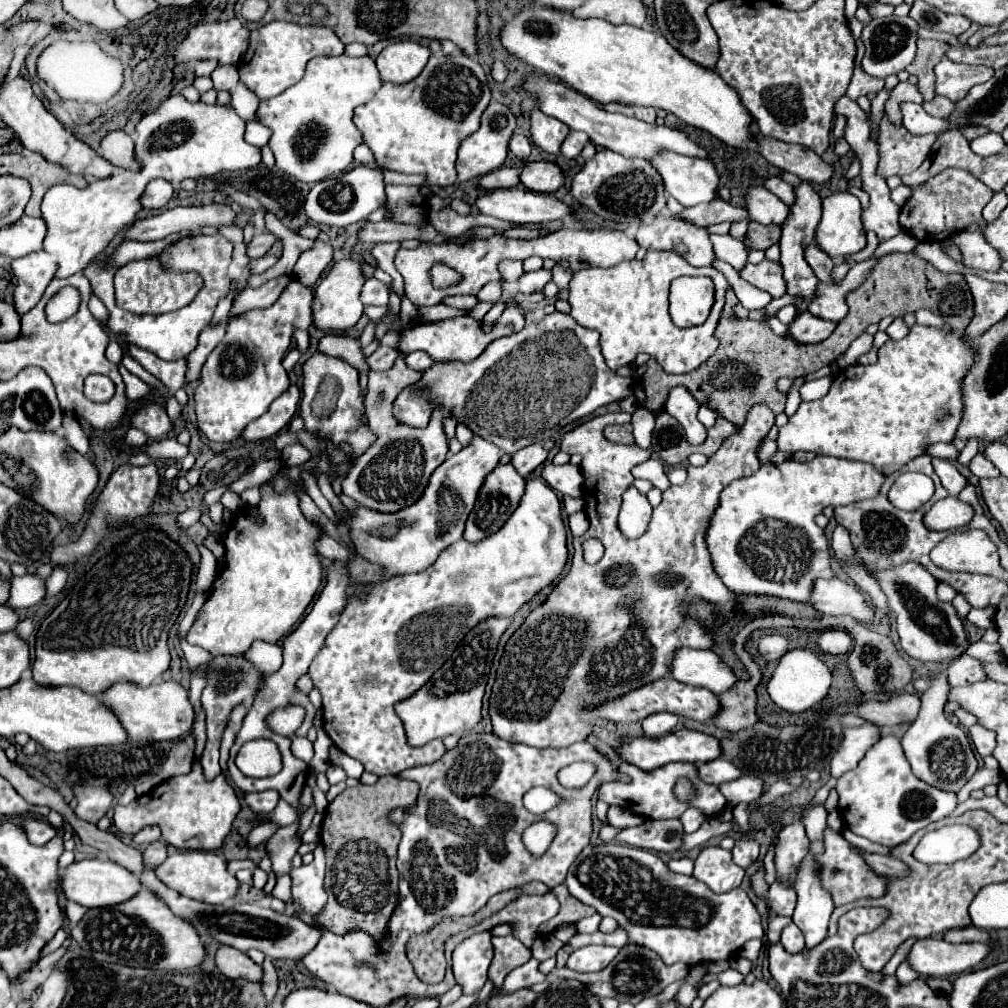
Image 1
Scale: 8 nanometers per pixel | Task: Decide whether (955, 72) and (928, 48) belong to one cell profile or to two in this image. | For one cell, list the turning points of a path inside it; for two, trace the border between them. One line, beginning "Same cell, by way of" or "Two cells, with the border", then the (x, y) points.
Two cells, with the border (936, 94), (934, 68), (945, 56)

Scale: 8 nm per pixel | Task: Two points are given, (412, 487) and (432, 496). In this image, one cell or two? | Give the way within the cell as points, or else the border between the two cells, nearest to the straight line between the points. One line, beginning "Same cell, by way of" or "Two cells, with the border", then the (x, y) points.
Two cells, with the border (358, 504), (382, 512), (395, 512), (400, 511), (403, 507), (408, 507), (423, 494), (431, 475), (448, 458), (449, 453)

